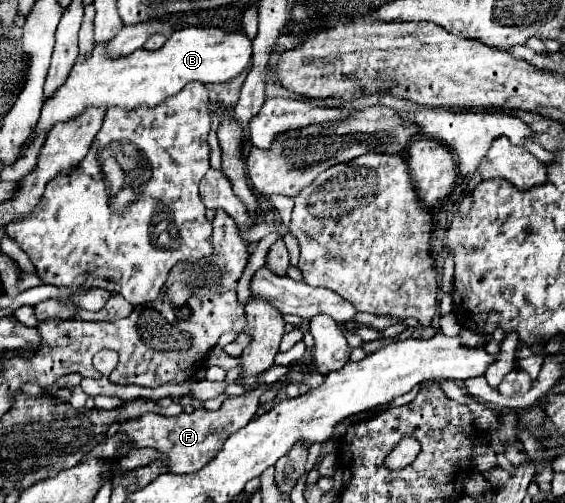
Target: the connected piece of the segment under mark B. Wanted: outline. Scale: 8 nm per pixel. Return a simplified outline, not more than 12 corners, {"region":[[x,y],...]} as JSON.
{"region":[[179,29],[161,49],[105,57],[95,41],[21,147],[89,107],[155,107],[189,81],[227,83],[253,41]]}

